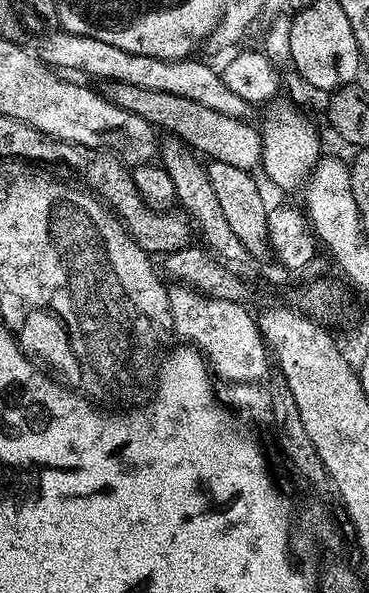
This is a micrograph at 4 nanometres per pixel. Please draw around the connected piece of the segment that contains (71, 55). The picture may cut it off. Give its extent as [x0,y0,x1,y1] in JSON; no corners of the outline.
[37,31,244,116]

